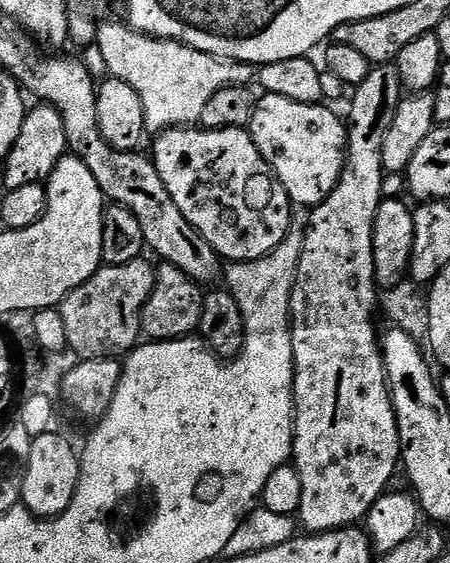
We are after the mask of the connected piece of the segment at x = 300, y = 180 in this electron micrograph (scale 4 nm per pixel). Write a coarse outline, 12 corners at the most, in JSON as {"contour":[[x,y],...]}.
{"contour":[[267,94],[250,136],[295,208],[346,164],[330,107]]}

